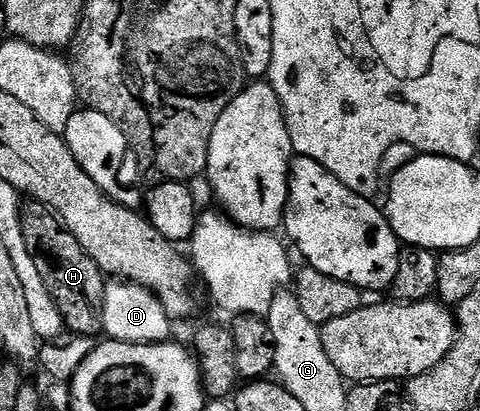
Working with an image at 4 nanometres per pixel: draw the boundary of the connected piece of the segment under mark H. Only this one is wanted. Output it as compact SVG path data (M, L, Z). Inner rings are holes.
M29 200L21 211L21 221L27 250L33 253L35 266L61 311L65 330L78 337L95 338L104 327L105 273L82 251L82 243L74 239L49 205Z

